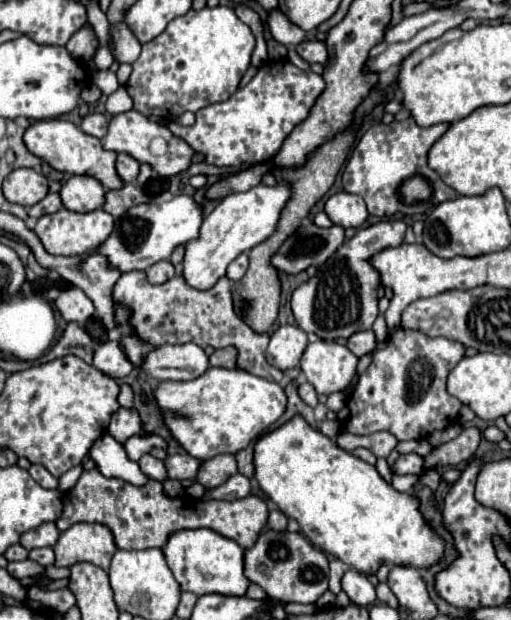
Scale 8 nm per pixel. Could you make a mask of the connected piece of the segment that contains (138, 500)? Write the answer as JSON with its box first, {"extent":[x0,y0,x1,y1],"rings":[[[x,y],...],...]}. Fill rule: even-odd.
{"extent":[55,468,267,550],"rings":[[[97,468],[83,472],[77,484],[67,490],[63,498],[63,514],[55,522],[63,532],[75,522],[97,522],[113,532],[119,550],[147,550],[163,548],[169,534],[183,528],[211,528],[217,534],[235,540],[241,548],[251,548],[255,538],[267,522],[267,504],[257,496],[241,500],[195,500],[195,498],[169,498],[157,480],[149,480],[137,488],[119,478],[107,478]]]}

